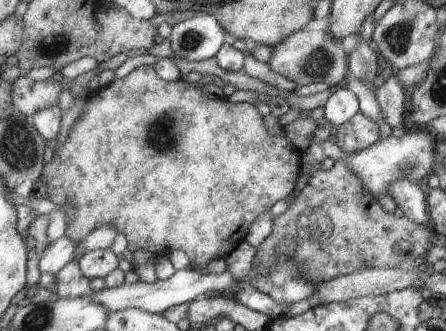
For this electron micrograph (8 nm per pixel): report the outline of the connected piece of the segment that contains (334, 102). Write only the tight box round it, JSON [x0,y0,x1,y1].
[322,84,357,126]

